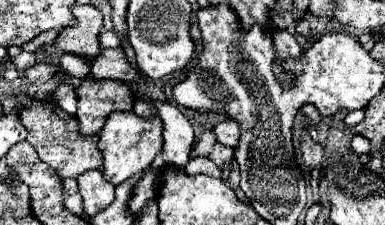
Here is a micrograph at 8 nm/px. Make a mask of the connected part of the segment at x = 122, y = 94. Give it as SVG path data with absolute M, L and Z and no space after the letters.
M86 78L76 90L80 132L84 136L102 130L106 118L114 110L132 110L132 88L122 80L92 80Z

